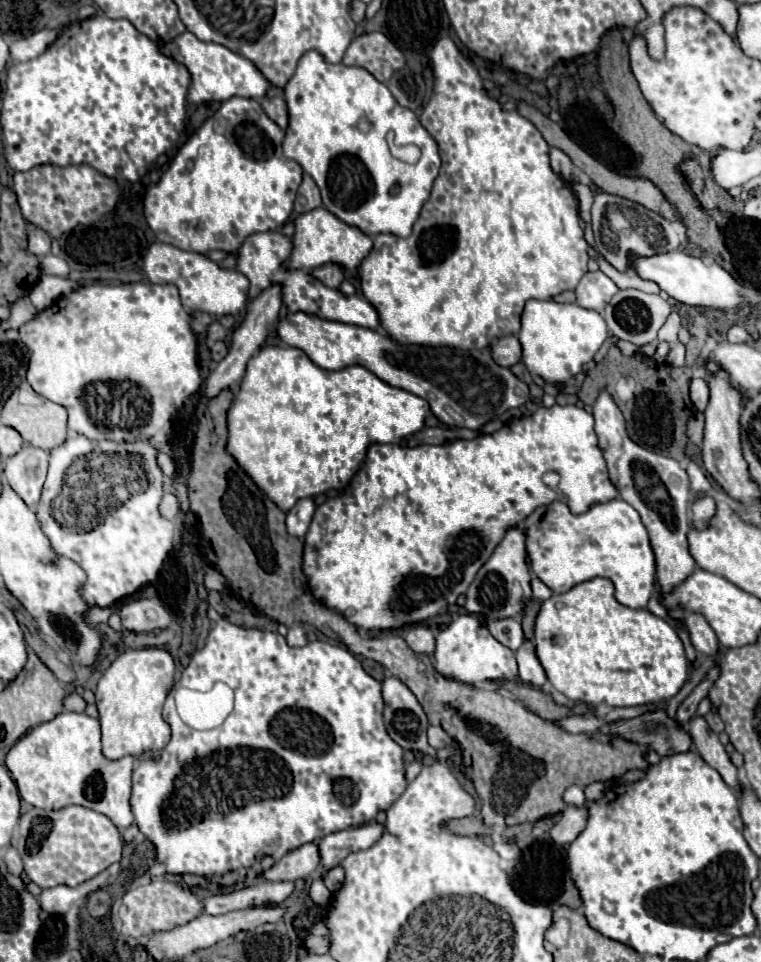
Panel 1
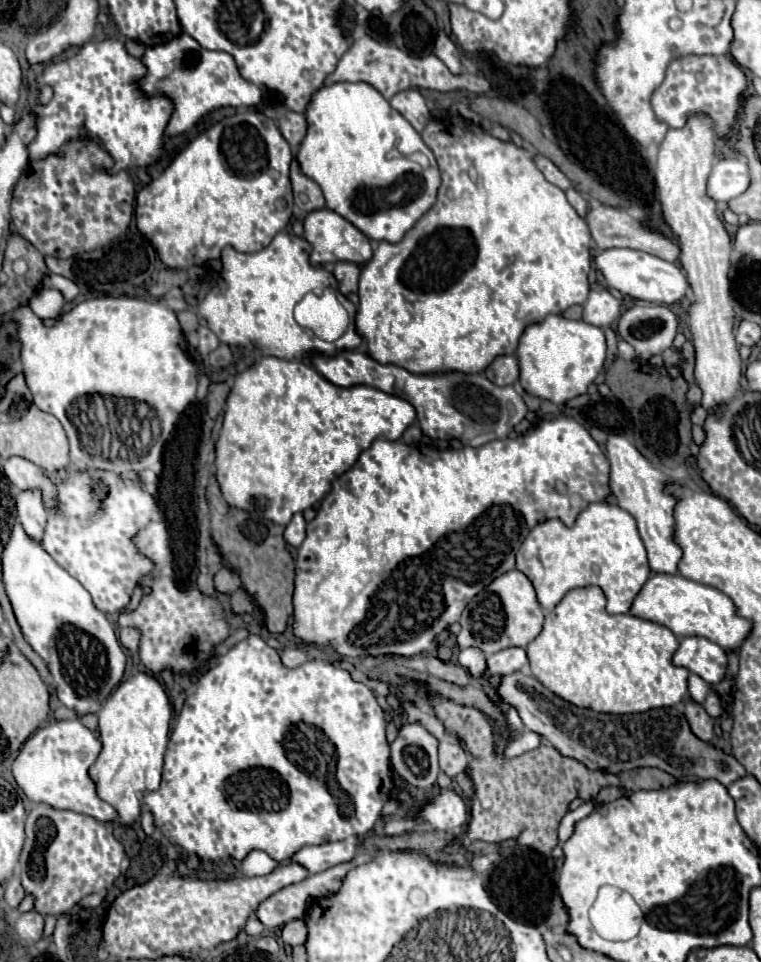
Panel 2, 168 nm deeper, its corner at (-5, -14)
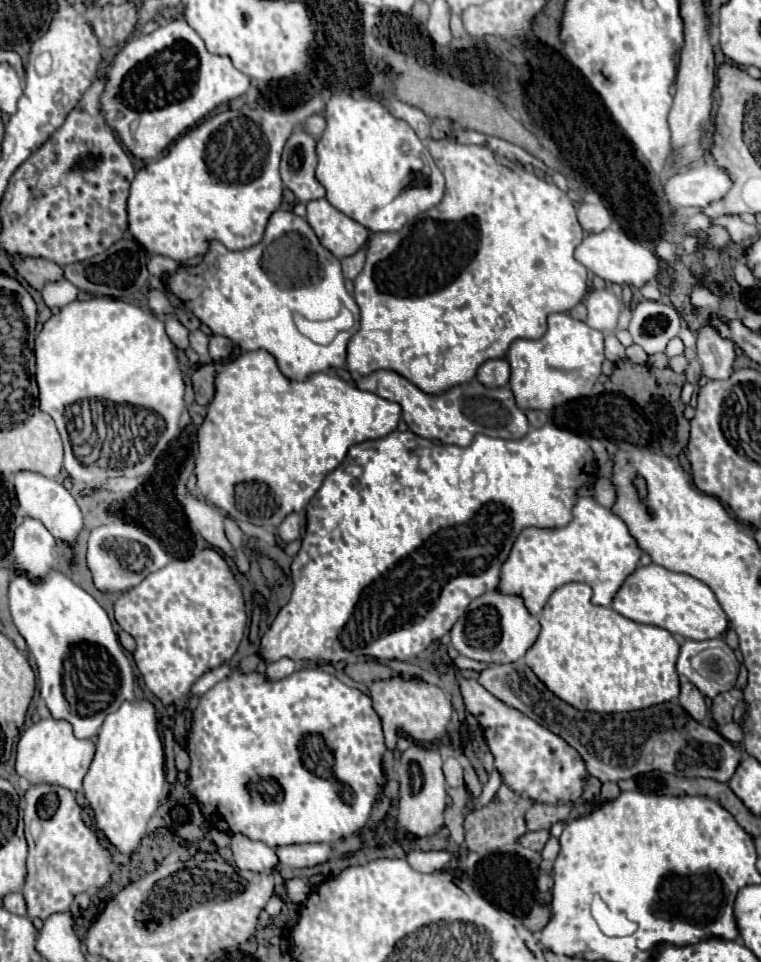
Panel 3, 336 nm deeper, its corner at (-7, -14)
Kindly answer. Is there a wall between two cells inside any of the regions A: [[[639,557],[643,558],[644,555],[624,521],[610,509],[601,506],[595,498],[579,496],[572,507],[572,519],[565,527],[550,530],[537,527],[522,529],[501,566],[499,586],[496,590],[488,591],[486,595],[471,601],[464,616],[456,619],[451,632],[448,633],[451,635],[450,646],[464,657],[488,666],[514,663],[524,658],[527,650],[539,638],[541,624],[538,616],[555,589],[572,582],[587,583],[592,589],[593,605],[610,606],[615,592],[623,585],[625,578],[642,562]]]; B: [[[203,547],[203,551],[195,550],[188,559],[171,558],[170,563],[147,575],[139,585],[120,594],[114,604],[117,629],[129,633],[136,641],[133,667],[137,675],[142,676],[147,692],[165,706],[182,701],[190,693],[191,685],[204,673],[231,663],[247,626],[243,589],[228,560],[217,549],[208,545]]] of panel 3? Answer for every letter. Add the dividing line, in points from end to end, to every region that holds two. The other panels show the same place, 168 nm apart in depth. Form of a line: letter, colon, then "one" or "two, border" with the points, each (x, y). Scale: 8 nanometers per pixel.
A: two, border (495, 590), (505, 594), (517, 595), (522, 600), (524, 606), (537, 617)
B: one

